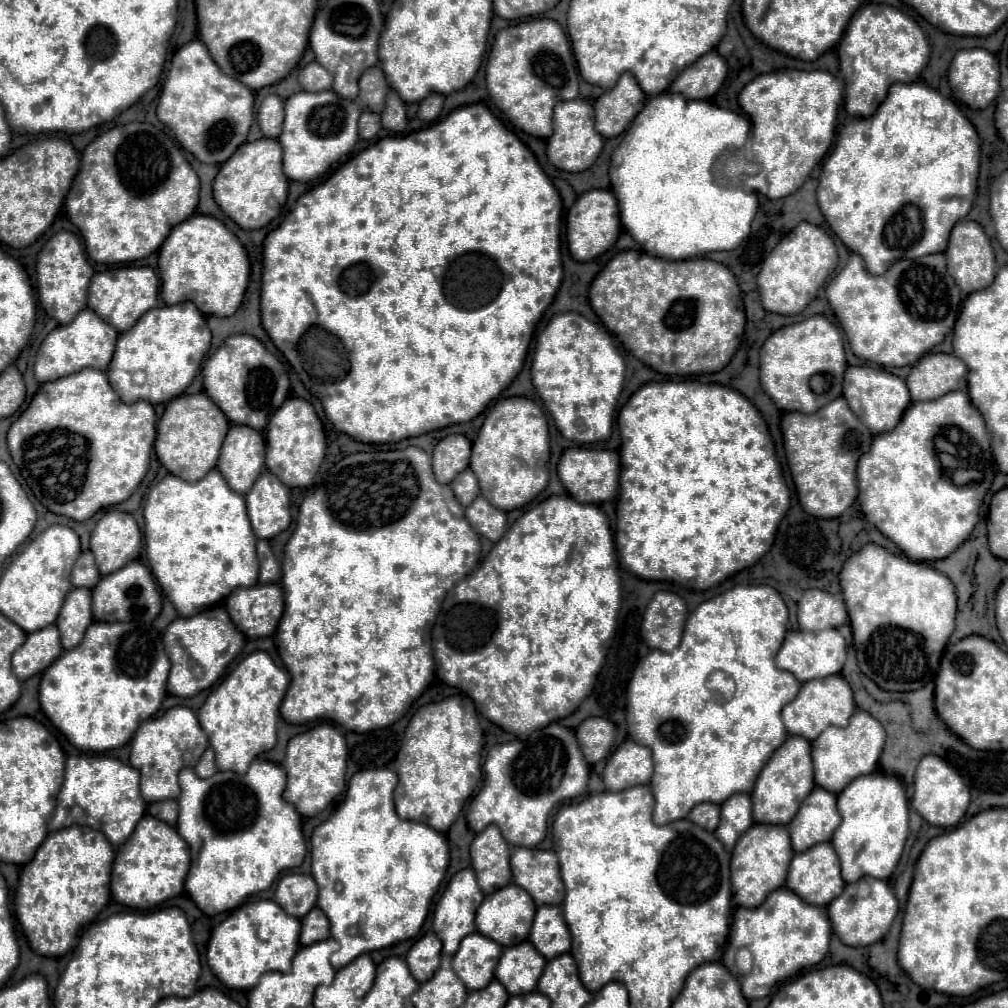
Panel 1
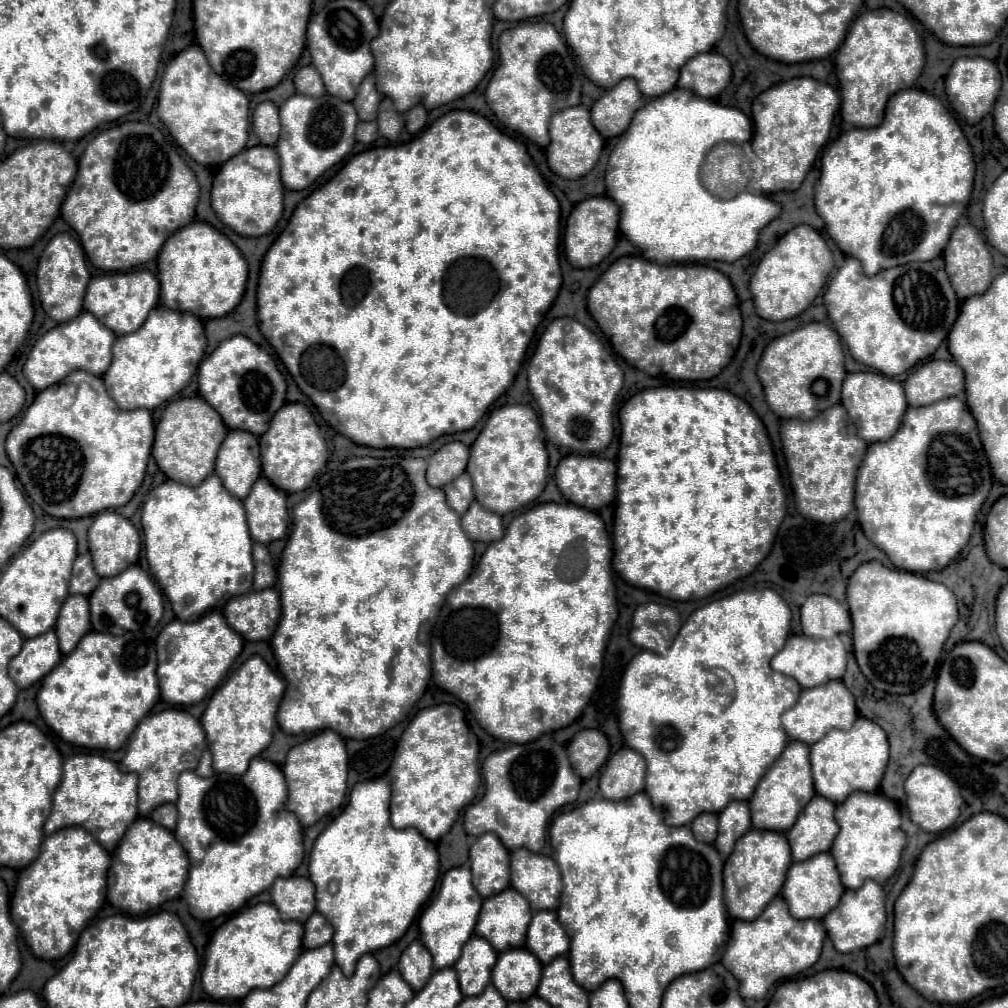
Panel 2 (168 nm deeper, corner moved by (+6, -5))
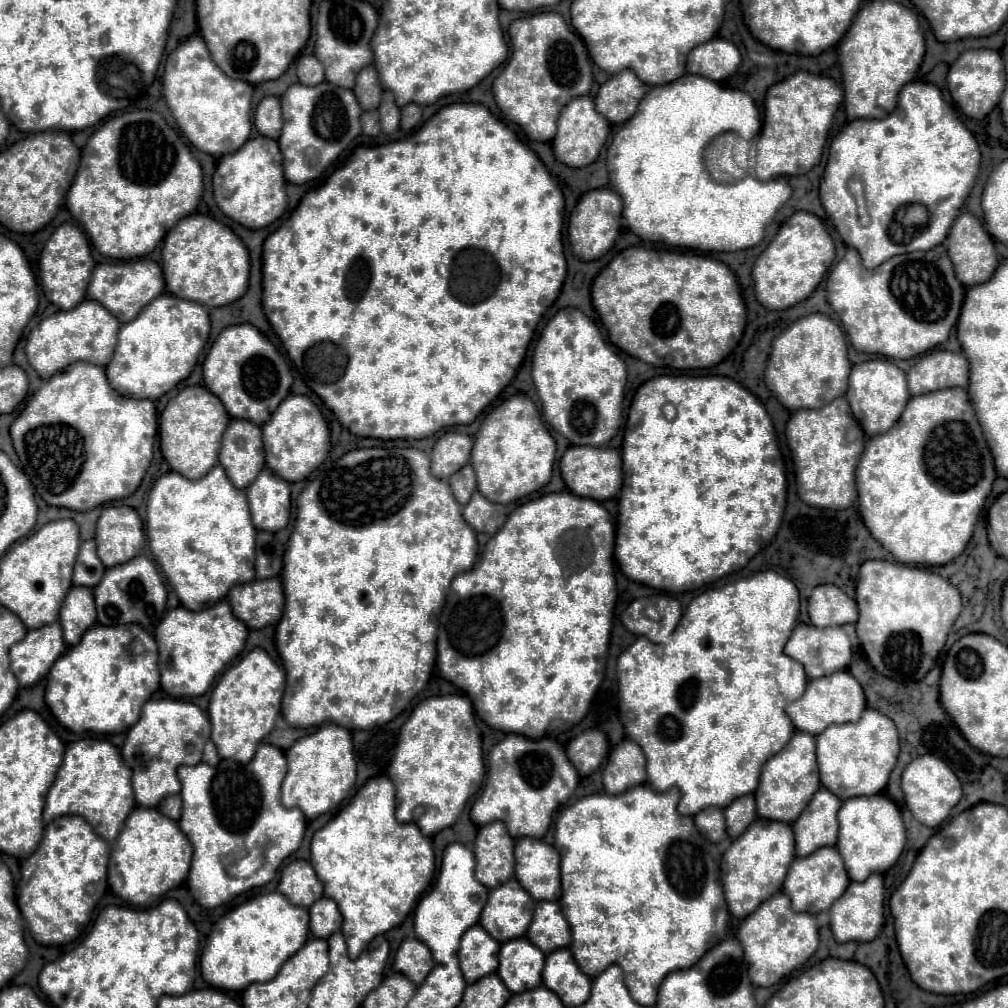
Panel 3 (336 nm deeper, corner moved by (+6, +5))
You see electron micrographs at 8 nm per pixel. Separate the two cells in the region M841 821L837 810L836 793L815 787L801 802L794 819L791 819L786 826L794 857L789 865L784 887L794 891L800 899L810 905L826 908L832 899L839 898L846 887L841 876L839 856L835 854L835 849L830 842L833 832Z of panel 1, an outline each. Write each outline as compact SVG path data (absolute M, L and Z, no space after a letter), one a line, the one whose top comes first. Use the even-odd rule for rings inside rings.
M815 787L786 826L794 853L803 852L817 843L830 842L841 821L836 793Z
M831 842L817 843L803 852L794 853L784 887L794 891L804 902L818 907L826 908L832 899L839 898L846 884L841 876L839 856L835 854Z

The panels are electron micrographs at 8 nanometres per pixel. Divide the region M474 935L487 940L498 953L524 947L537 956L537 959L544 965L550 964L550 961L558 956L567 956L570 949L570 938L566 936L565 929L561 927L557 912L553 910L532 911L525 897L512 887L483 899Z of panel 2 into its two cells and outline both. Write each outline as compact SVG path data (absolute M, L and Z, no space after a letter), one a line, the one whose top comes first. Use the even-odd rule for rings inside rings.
M509 887L495 896L483 899L482 908L474 929L474 935L487 940L498 953L509 949L522 948L534 911L517 889Z
M534 911L526 933L524 948L532 952L541 964L550 964L558 956L568 955L570 938L561 927L556 911Z

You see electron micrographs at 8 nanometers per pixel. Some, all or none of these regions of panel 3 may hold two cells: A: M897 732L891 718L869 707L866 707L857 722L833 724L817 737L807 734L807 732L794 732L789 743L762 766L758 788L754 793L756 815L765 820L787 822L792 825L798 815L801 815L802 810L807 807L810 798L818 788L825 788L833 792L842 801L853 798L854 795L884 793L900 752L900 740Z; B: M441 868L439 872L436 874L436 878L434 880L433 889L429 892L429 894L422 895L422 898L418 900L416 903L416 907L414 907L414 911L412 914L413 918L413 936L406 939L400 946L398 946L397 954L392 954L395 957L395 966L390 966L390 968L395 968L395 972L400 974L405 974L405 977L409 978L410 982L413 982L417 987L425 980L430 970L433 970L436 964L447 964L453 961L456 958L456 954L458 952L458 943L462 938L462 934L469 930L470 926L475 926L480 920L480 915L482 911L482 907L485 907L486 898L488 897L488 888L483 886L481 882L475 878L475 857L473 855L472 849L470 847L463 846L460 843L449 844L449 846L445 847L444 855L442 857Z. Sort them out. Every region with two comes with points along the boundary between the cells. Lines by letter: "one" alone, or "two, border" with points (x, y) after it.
A: two, border (816, 737), (815, 759), (819, 787)
B: two, border (413, 936), (418, 938), (428, 948), (436, 963)

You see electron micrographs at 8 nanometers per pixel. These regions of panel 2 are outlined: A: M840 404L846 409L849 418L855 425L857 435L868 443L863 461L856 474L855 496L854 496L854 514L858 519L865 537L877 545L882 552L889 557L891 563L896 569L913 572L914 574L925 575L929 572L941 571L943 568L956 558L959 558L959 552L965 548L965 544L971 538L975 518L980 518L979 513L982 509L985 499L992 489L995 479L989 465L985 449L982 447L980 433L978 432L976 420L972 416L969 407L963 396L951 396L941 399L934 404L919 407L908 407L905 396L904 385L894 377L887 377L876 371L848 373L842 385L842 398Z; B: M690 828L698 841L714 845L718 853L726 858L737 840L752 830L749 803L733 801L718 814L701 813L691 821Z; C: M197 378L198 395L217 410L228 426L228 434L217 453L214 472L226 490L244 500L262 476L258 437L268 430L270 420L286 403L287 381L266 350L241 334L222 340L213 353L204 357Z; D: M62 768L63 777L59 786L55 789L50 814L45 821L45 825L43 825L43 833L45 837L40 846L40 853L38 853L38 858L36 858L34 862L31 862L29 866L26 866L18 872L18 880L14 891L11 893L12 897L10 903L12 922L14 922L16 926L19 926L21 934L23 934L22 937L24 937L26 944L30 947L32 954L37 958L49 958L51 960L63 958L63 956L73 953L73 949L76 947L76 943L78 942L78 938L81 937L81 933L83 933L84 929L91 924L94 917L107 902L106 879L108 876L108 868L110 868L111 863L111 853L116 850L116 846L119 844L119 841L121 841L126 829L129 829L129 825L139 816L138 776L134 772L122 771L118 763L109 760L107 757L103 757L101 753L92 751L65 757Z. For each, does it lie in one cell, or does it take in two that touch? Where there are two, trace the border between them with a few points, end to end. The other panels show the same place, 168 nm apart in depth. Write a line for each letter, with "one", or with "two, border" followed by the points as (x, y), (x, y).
A: two, border (908, 407), (903, 414), (899, 427), (888, 439), (874, 441), (868, 445)
B: two, border (718, 814), (717, 835), (713, 840), (714, 844)
C: two, border (228, 429), (239, 428), (250, 431), (257, 437)
D: two, border (45, 836), (60, 827), (76, 825), (88, 831), (110, 854)

